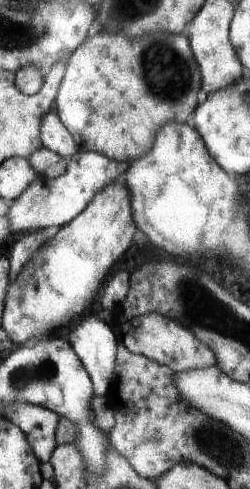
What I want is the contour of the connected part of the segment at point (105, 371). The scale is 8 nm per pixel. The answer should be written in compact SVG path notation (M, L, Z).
M91 312L78 321L78 324L70 331L68 337L74 352L85 365L86 372L92 377L93 391L97 397L107 396L110 379L114 377L114 367L117 357L117 337L115 327L108 322L98 319L96 312Z

